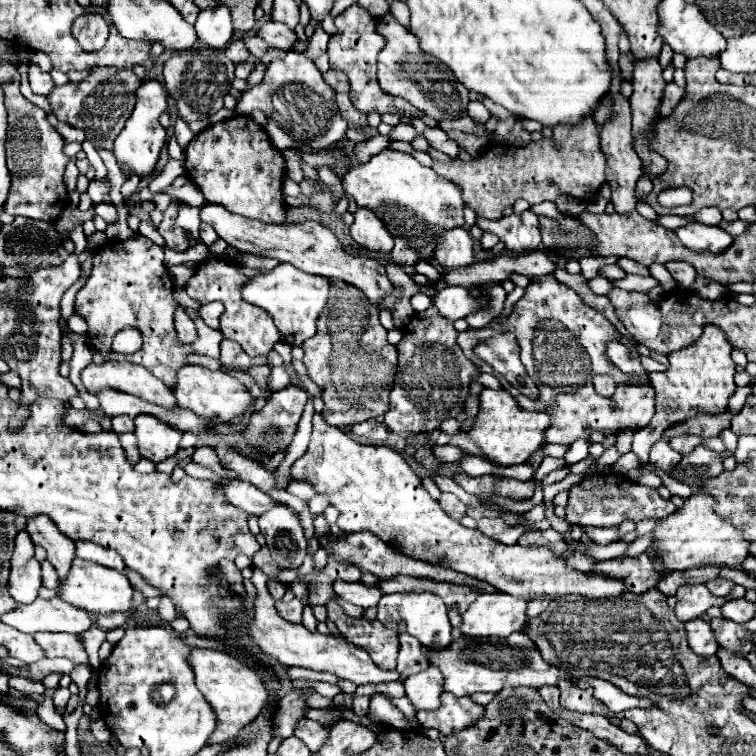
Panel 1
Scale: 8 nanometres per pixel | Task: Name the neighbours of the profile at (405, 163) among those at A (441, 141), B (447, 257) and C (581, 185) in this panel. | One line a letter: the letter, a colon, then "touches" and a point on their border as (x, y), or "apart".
A: apart
B: touches (444, 232)
C: touches (452, 181)

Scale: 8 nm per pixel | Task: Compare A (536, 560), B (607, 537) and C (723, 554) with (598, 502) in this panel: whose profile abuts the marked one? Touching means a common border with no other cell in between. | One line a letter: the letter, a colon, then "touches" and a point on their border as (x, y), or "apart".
A: apart
B: touches (600, 527)
C: touches (667, 516)

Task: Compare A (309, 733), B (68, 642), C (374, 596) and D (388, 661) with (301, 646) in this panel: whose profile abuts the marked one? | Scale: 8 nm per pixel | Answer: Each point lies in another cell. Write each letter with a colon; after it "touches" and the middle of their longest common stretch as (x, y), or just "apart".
A: apart
B: apart
C: apart
D: touches (368, 655)

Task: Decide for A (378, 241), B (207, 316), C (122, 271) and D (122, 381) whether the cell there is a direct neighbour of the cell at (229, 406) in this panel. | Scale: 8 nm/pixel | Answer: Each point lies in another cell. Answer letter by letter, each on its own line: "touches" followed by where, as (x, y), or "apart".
A: apart
B: apart
C: touches (176, 376)
D: touches (175, 397)

